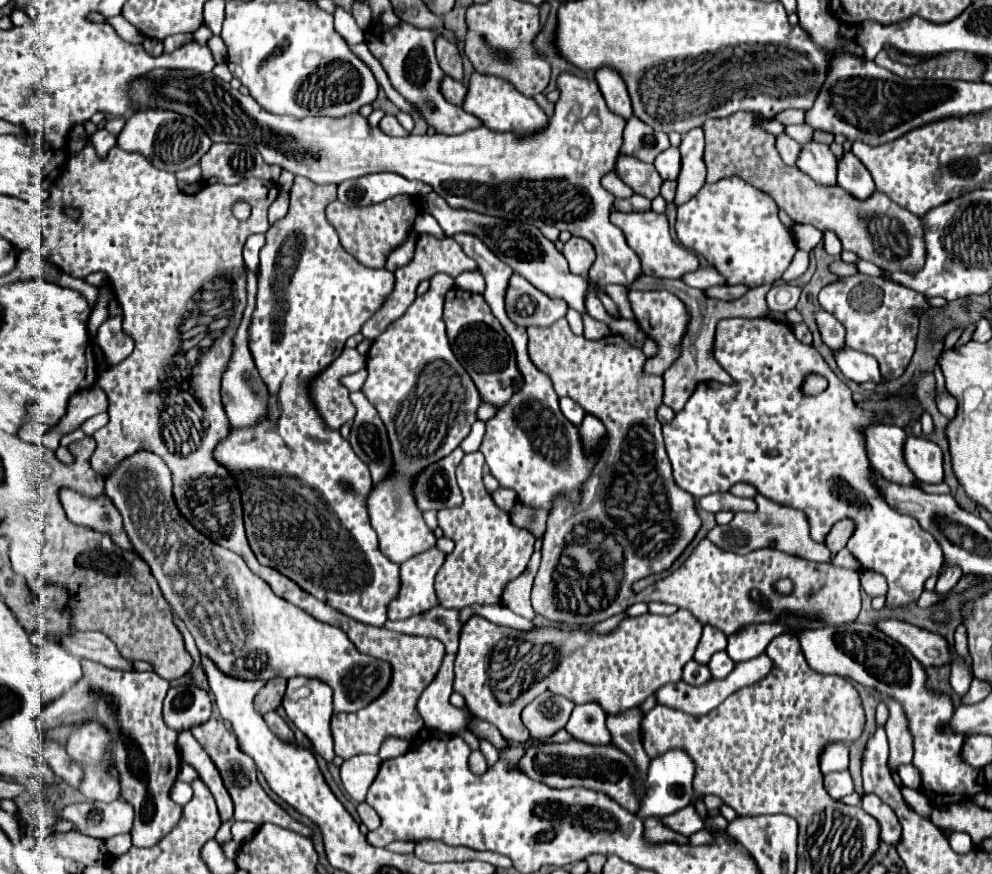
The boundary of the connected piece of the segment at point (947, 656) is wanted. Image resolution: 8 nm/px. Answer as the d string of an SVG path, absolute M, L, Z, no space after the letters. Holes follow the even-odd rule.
M894 618L880 620L876 624L876 628L882 630L892 640L896 640L898 644L902 644L912 656L916 656L916 660L924 668L942 666L942 664L948 664L952 660L952 654L948 650L946 640L938 634L932 634L928 630L922 630L918 626L912 626L908 622L894 620ZM928 650L936 650L938 656L928 656Z

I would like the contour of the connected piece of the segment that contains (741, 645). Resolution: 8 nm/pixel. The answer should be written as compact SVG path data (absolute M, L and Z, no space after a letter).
M750 624L748 628L742 628L740 632L728 636L726 652L736 664L756 658L766 650L774 636L780 636L784 632L788 632L788 626L784 624Z

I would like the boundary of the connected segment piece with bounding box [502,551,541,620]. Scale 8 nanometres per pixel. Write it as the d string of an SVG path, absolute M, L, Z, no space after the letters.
M534 551L526 572L520 574L518 578L510 580L502 590L502 606L510 608L512 612L516 612L528 620L532 620L532 616L534 616L534 610L530 606L530 590L532 590L534 576L538 572L540 561L541 552Z

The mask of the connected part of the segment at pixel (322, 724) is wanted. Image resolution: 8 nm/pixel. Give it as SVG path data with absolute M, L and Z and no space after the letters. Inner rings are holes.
M290 678L288 680L288 688L286 688L286 696L282 700L282 706L288 714L288 718L296 724L296 728L300 728L310 740L314 750L326 760L332 762L334 760L334 740L332 740L332 730L330 730L330 718L332 718L332 690L320 682L320 680L312 680L312 678ZM300 688L308 690L308 696L300 696Z

